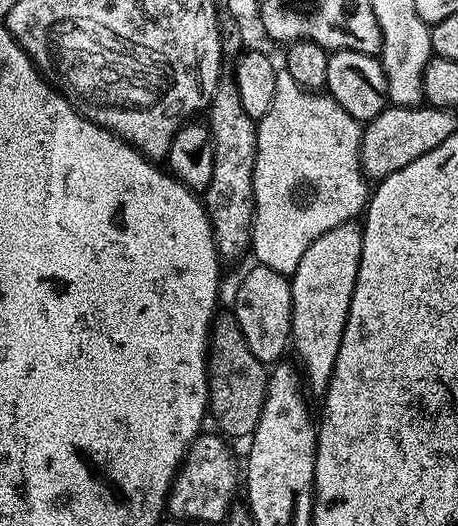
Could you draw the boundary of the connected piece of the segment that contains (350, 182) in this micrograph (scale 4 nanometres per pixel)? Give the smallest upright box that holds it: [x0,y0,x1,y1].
[252,71,370,242]

